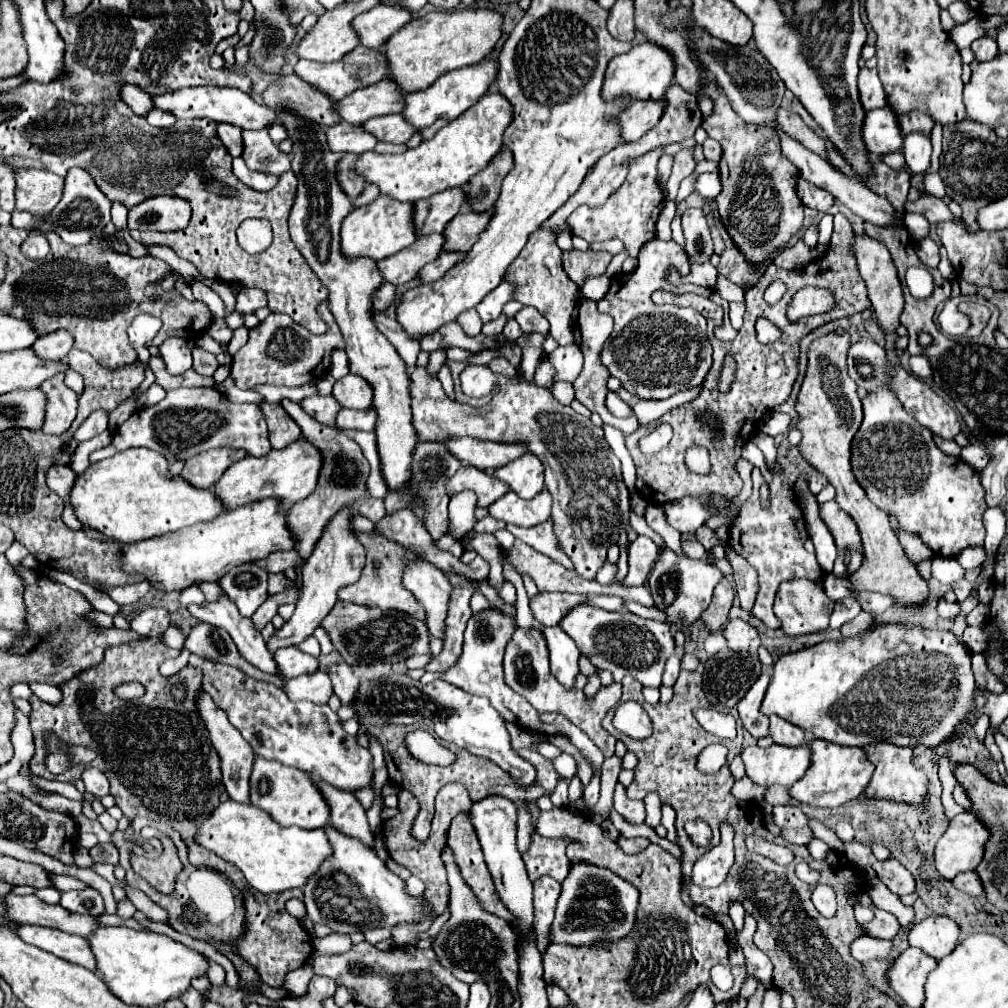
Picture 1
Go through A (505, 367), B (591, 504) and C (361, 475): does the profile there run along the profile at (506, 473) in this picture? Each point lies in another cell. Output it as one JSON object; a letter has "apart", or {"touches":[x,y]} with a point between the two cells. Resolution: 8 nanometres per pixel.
{"A":"apart","B":{"touches":[542,466]},"C":"apart"}

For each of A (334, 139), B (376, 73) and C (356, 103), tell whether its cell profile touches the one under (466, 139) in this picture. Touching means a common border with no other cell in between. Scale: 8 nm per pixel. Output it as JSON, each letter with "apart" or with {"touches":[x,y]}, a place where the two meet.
{"A":{"touches":[364,152]},"B":"apart","C":"apart"}

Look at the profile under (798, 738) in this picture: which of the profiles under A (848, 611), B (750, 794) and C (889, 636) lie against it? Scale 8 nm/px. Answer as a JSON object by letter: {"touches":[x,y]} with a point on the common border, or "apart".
{"A":"apart","B":"apart","C":{"touches":[791,723]}}

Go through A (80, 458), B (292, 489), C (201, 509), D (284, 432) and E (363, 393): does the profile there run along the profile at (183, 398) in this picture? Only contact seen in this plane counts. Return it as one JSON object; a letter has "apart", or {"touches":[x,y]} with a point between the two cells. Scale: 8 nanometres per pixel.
{"A":{"touches":[100,448]},"B":{"touches":[259,456]},"C":{"touches":[130,448]},"D":{"touches":[266,424]},"E":"apart"}

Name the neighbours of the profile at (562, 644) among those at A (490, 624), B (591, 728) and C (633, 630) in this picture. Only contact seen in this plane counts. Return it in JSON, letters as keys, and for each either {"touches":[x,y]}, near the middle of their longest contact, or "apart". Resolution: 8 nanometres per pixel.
{"A":"apart","B":{"touches":[549,663]},"C":{"touches":[570,638]}}

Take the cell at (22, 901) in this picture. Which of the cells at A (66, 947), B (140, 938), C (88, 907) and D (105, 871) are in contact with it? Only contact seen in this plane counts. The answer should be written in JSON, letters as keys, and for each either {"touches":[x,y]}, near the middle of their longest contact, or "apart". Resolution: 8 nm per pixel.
{"A":{"touches":[51,927]},"B":{"touches":[93,929]},"C":{"touches":[77,912]},"D":"apart"}

